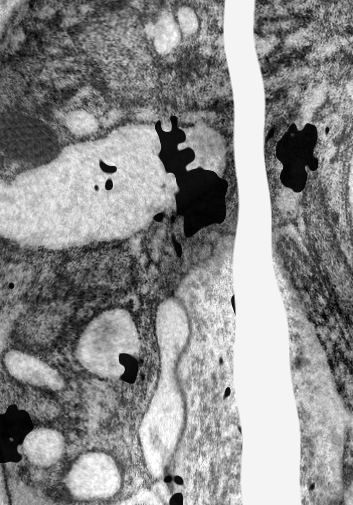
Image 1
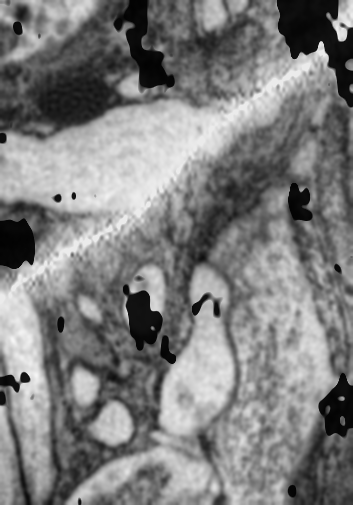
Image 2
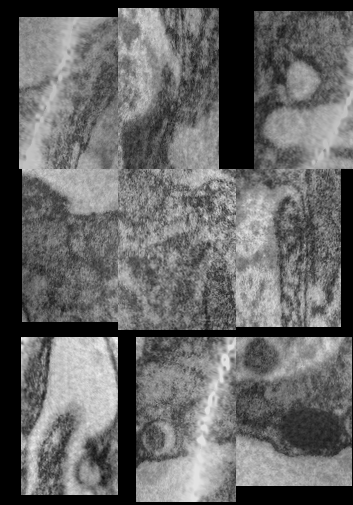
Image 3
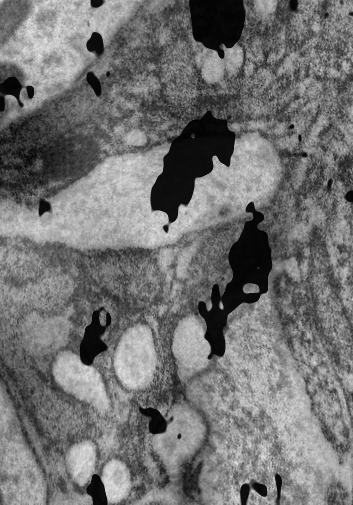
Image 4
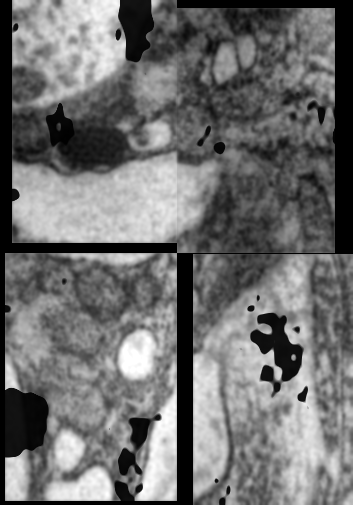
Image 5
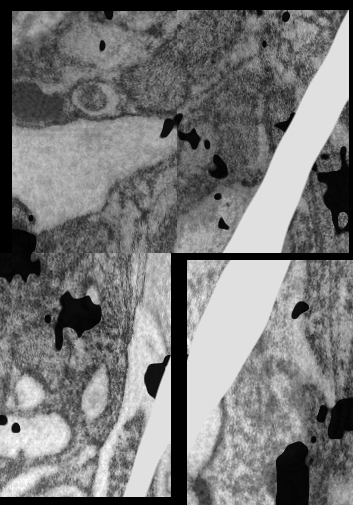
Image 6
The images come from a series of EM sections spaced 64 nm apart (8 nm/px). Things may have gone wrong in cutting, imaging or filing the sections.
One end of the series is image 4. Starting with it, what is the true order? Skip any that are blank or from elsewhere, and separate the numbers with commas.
4, 1, 2, 5, 3, 6

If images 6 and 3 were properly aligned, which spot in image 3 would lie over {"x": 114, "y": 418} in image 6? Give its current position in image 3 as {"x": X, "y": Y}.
{"x": 42, "y": 411}

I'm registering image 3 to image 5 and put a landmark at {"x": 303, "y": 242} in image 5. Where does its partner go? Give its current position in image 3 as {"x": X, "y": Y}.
{"x": 307, "y": 180}

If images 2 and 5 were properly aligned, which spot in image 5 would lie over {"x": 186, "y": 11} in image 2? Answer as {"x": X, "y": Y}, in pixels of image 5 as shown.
{"x": 196, "y": 73}

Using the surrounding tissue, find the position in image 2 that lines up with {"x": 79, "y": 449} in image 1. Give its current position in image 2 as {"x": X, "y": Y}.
{"x": 111, "y": 395}

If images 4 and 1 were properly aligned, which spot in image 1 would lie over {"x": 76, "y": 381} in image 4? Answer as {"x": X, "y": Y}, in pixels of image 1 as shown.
{"x": 28, "y": 373}

